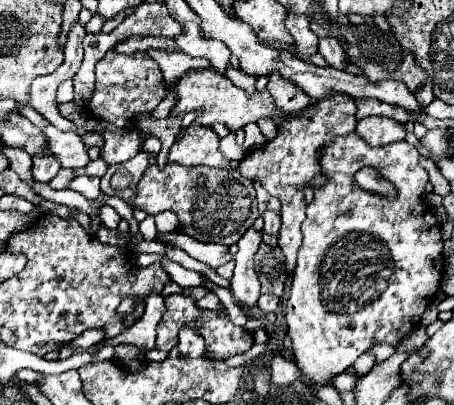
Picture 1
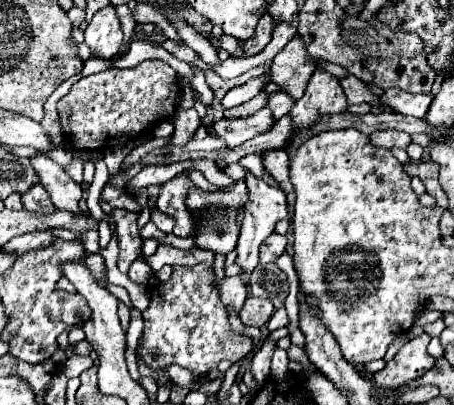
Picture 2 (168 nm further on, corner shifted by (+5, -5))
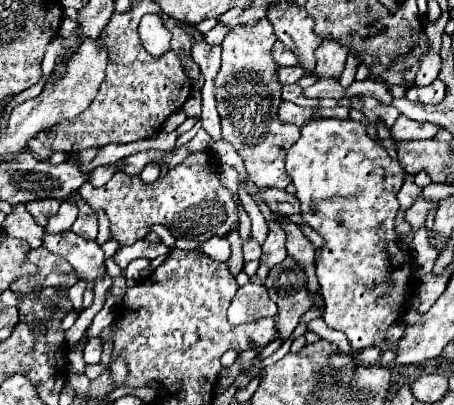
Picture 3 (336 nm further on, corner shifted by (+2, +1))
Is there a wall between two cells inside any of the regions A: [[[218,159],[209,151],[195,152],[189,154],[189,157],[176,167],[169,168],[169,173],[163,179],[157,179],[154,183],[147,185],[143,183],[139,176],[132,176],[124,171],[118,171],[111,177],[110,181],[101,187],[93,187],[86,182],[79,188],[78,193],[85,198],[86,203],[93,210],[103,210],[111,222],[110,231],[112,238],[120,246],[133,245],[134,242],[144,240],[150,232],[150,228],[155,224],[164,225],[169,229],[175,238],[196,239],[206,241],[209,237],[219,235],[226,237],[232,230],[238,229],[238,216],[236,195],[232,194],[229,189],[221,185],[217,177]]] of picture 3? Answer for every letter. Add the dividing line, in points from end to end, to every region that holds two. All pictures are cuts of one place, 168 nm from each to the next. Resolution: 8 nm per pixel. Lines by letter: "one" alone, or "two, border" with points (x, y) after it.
A: one

